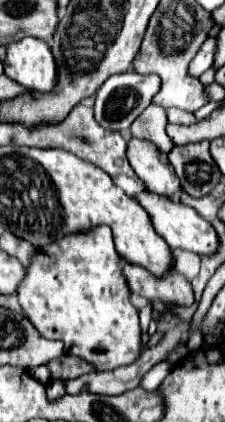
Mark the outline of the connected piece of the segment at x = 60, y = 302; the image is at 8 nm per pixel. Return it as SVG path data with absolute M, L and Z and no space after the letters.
M108 226L36 248L16 296L42 336L64 342L68 354L88 360L98 372L132 364L142 352L138 310L130 304L130 288Z

